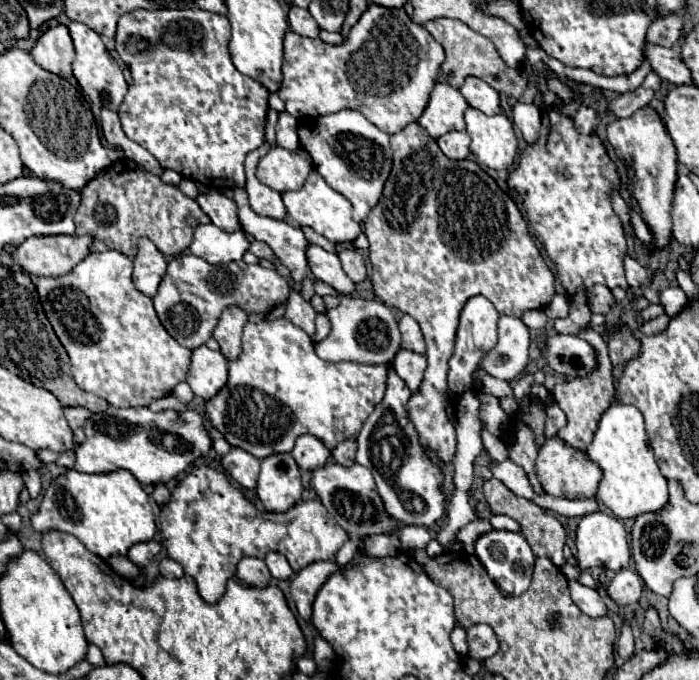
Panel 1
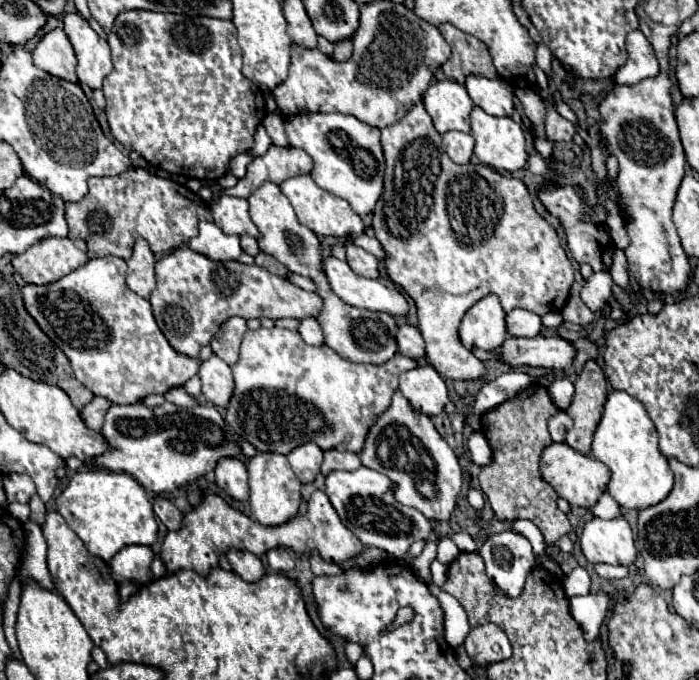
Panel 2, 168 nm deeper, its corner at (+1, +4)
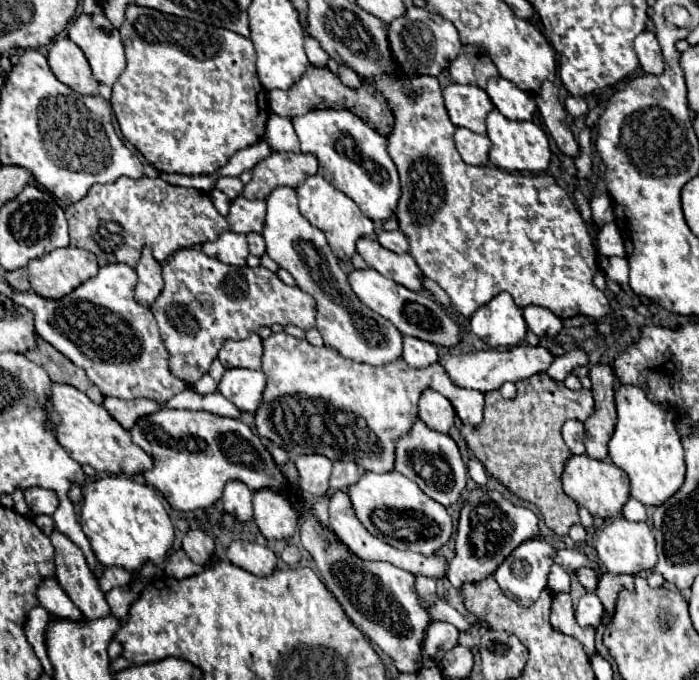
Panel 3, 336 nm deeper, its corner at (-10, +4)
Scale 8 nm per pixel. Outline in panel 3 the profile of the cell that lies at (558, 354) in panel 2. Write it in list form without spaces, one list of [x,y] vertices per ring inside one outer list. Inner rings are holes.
[[[522,343],[522,345],[516,345],[508,351],[478,351],[478,353],[458,355],[458,357],[444,355],[442,365],[444,365],[444,369],[446,369],[446,373],[454,385],[488,393],[488,391],[498,389],[506,381],[516,383],[516,381],[522,381],[522,379],[532,377],[536,373],[544,373],[554,359],[556,359],[556,355],[546,347]]]

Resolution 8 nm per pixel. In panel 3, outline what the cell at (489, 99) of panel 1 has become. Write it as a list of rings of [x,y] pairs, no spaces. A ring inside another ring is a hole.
[[[502,77],[488,79],[486,87],[488,97],[492,99],[494,107],[506,117],[506,119],[520,119],[530,121],[532,113],[536,111],[536,101],[530,93],[518,89],[512,81]]]

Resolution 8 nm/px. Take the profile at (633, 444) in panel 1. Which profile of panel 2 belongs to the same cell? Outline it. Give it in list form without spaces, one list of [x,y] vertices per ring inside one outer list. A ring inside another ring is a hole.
[[[611,391],[593,437],[591,455],[611,469],[609,495],[625,509],[645,509],[663,501],[673,489],[673,471],[659,451],[659,437],[645,407],[625,391]]]

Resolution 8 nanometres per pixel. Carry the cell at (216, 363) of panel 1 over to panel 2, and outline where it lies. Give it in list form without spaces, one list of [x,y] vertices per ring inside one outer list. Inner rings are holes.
[[[211,355],[199,365],[199,377],[203,381],[203,395],[217,407],[227,407],[233,395],[231,367],[217,355]]]

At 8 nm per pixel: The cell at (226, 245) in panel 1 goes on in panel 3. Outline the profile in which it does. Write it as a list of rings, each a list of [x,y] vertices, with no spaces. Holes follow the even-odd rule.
[[[222,231],[216,241],[204,243],[202,251],[208,257],[214,257],[226,265],[246,265],[248,241],[246,235],[238,235],[234,231]]]

